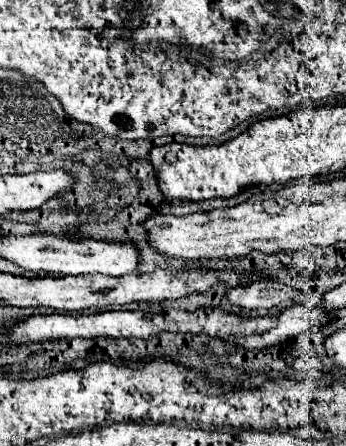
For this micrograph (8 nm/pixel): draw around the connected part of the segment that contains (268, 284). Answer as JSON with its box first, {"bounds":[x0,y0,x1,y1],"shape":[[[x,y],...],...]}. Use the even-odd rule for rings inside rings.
{"bounds":[228,281,300,309],"shape":[[[258,281],[258,285],[248,285],[246,289],[228,289],[228,299],[234,305],[242,305],[246,309],[258,307],[274,307],[288,299],[298,299],[300,291],[290,289],[278,281]]]}

